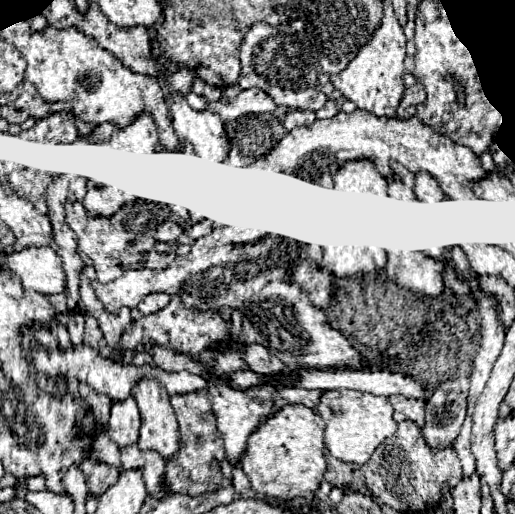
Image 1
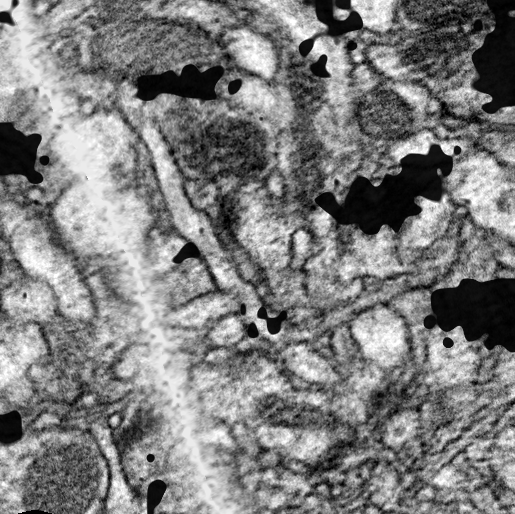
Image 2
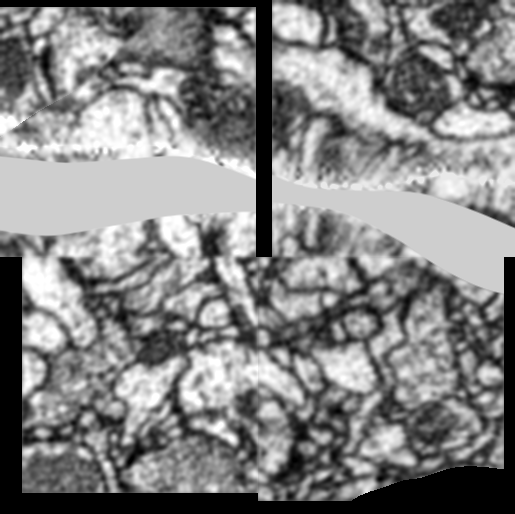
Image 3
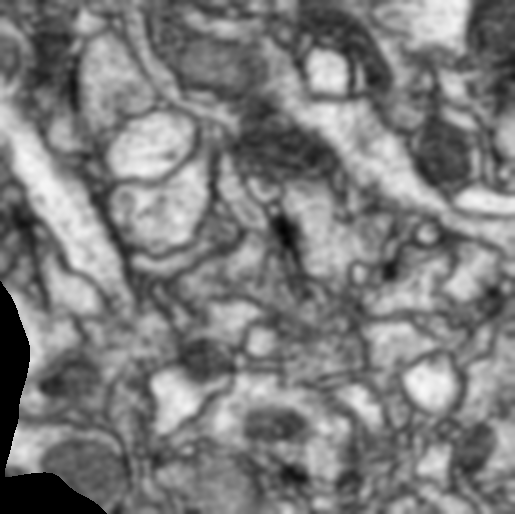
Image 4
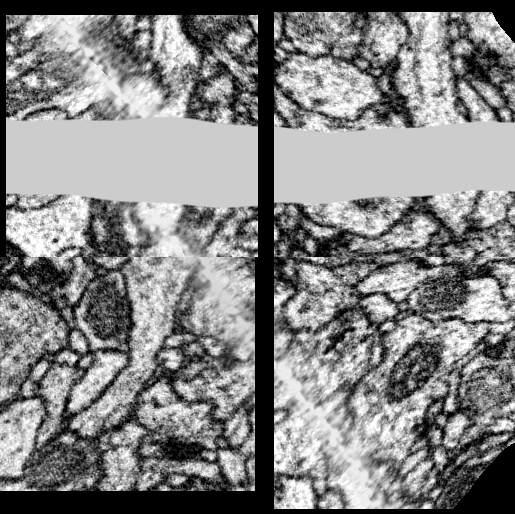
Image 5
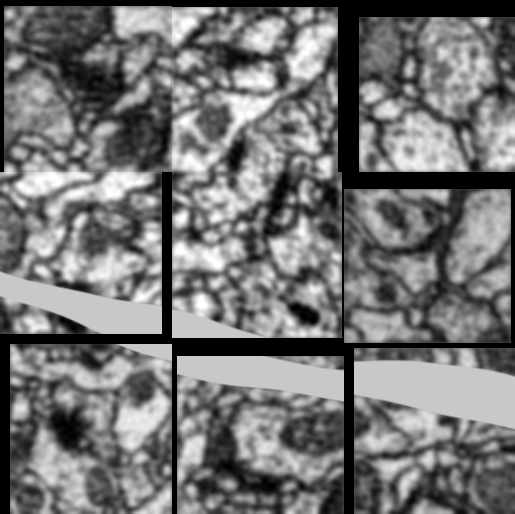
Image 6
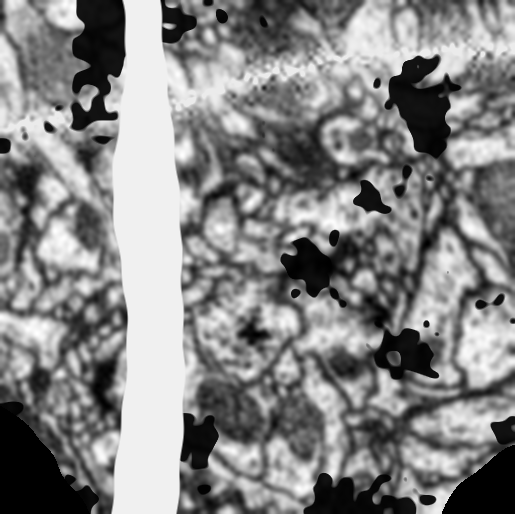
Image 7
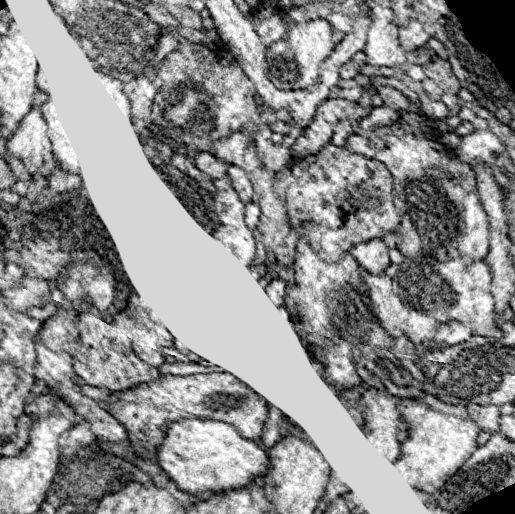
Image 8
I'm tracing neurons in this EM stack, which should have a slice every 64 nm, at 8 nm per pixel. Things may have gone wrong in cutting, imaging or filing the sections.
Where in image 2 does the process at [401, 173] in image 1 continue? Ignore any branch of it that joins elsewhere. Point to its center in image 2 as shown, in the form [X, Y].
[187, 7]

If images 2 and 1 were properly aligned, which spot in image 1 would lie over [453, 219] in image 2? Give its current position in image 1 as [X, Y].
[103, 139]

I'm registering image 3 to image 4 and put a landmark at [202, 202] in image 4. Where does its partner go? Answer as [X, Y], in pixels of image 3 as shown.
[138, 246]

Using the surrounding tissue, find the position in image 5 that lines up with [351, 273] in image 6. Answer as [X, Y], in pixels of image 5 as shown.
[350, 257]

